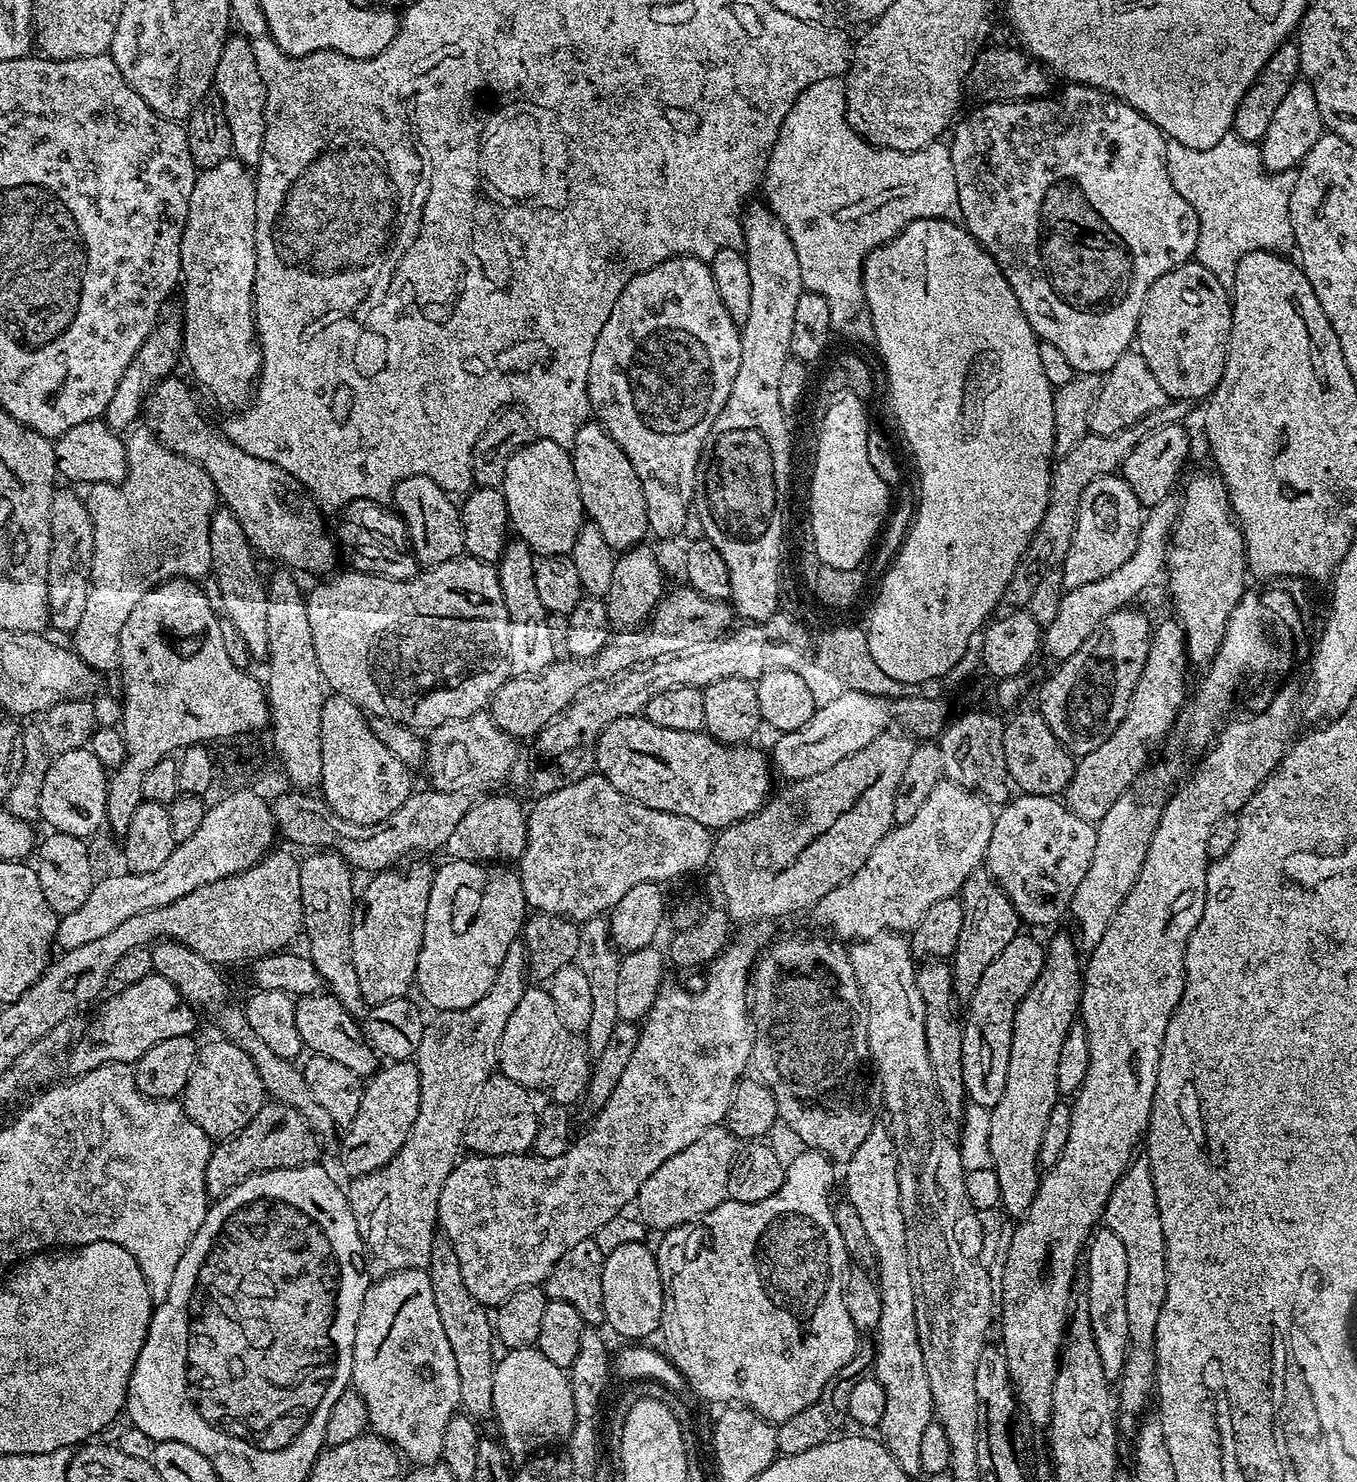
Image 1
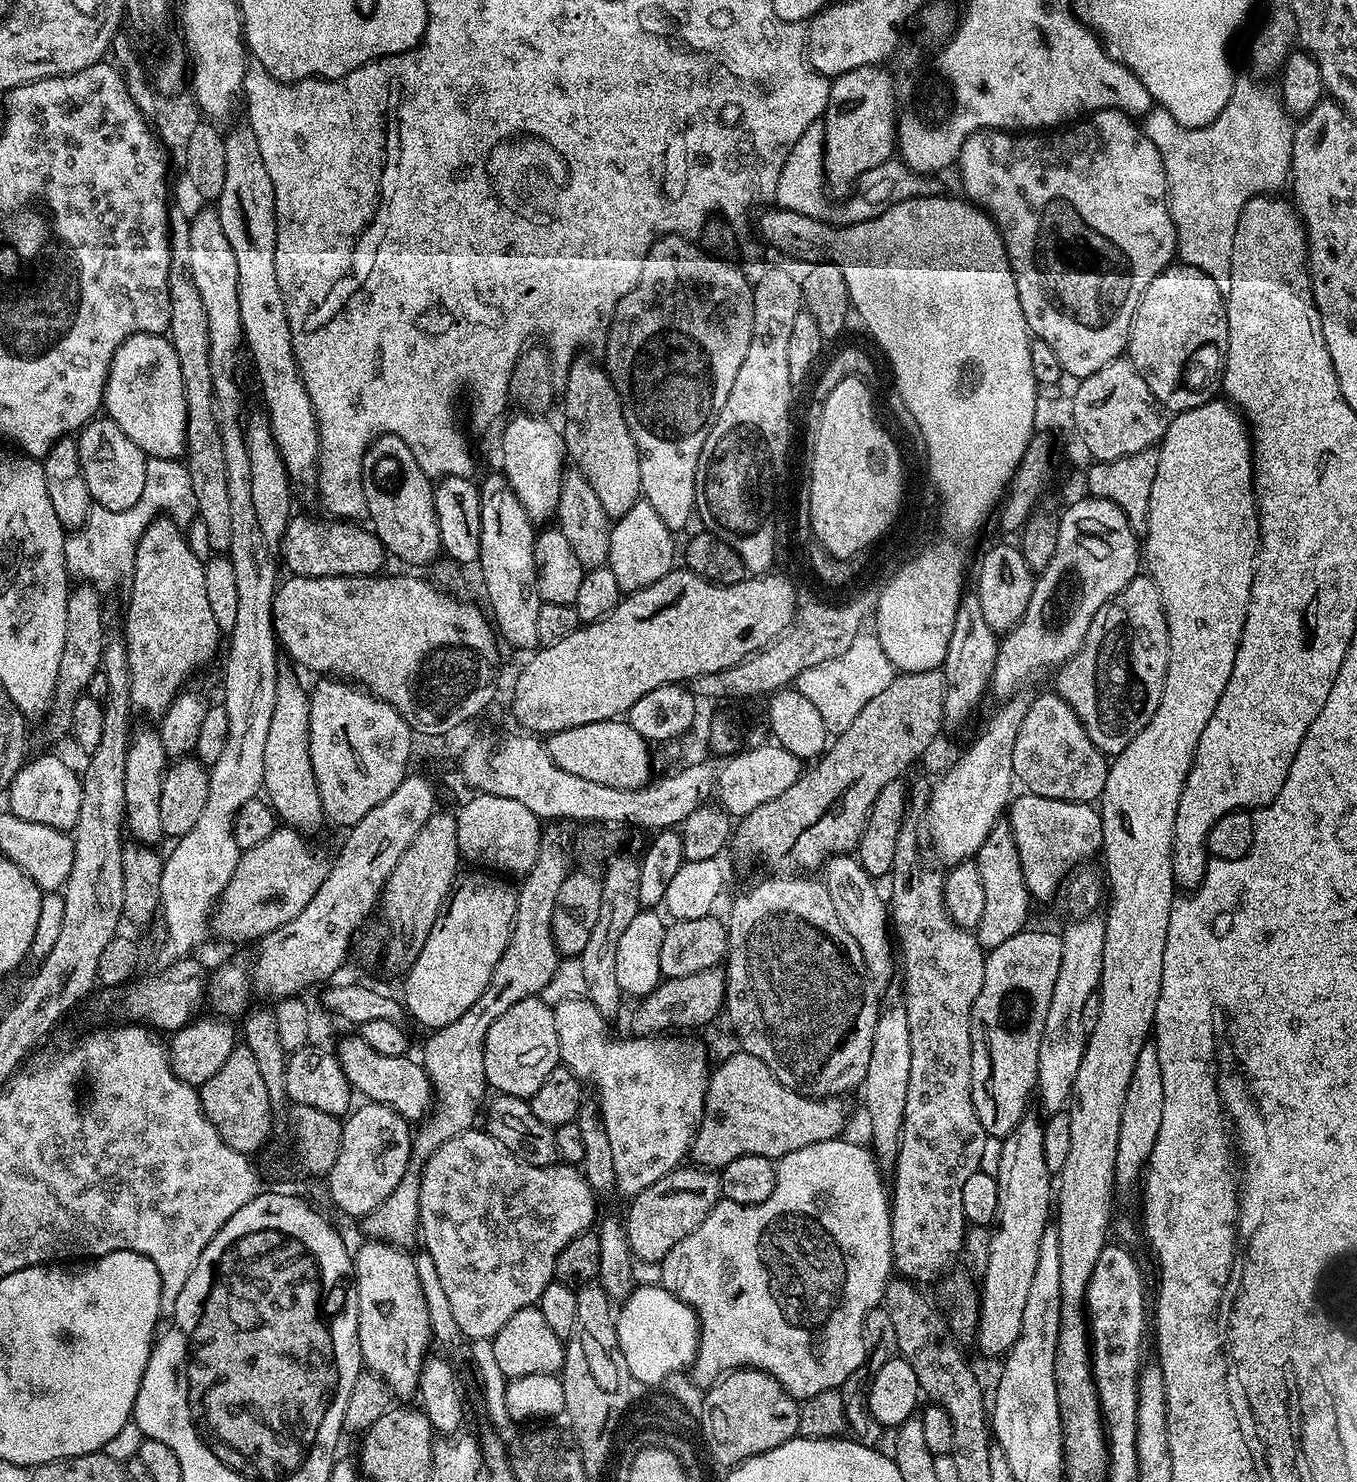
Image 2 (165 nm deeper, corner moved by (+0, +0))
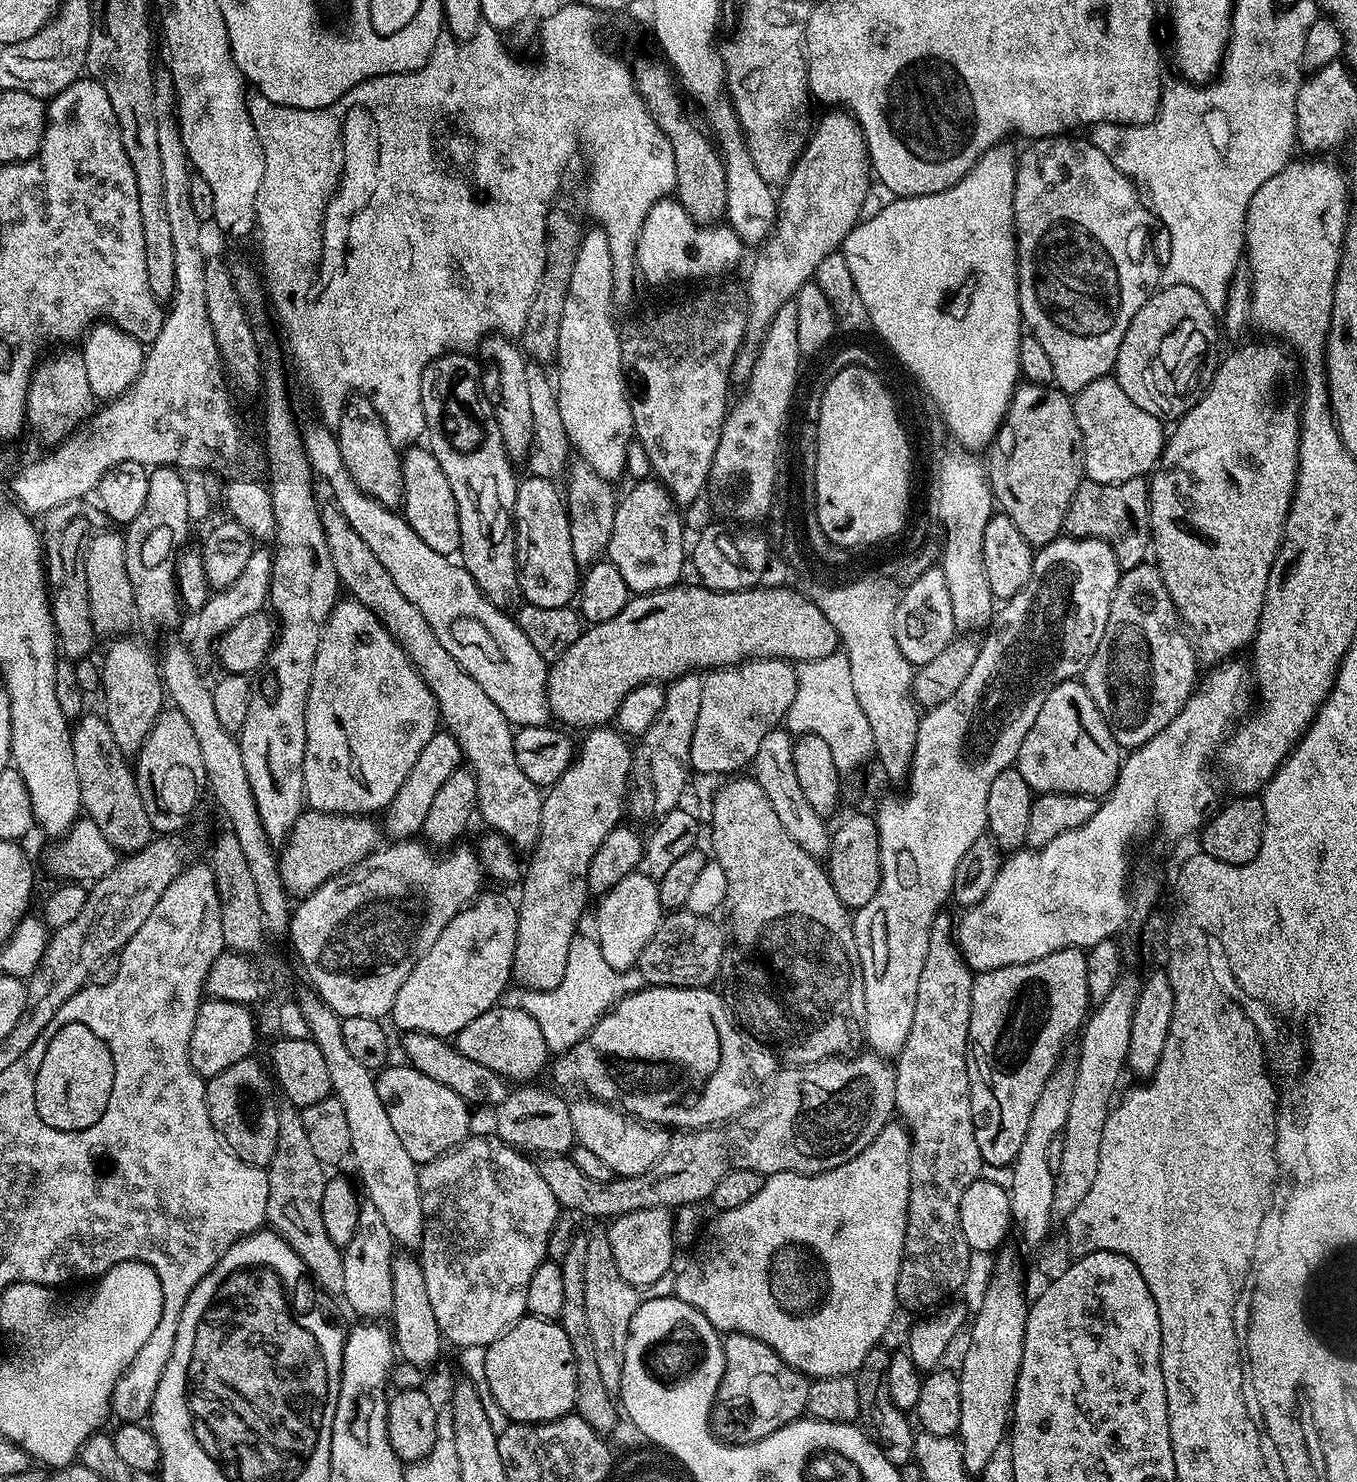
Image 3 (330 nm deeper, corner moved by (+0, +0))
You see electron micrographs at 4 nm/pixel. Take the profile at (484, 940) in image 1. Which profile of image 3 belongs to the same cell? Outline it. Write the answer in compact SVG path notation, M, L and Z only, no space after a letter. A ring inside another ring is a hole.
M487 892L477 896L452 919L450 926L446 926L446 930L438 934L438 942L434 942L434 946L430 946L418 966L410 970L410 978L402 982L402 990L398 990L398 998L394 998L390 1013L390 1020L400 1027L401 1033L425 1032L431 1036L452 1038L470 1022L474 1022L474 1018L486 1014L486 1010L501 1003L500 995L512 980L518 908L506 897L499 896L496 892Z

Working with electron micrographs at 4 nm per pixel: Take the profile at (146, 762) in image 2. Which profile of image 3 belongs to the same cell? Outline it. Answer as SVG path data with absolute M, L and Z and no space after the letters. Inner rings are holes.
M116 638L111 641L108 653L102 659L102 675L104 686L102 697L104 696L103 715L106 717L110 730L114 734L114 742L118 742L118 750L122 750L125 756L132 758L139 753L144 745L152 728L156 725L156 719L166 707L166 693L164 691L164 680L160 676L160 665L157 657L152 657L152 652L144 644L139 644L130 638Z

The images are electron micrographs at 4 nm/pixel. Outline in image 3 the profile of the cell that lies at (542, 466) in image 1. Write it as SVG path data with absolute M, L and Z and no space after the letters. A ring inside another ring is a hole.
M493 334L480 341L478 345L479 359L489 360L496 367L496 384L500 387L500 397L495 397L496 421L498 430L502 430L502 442L508 451L508 458L519 462L529 451L533 451L532 427L533 415L530 414L529 390L526 383L526 359L519 343L515 339Z

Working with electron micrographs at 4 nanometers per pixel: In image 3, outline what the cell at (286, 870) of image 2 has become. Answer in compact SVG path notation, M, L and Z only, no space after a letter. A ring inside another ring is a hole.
M305 810L292 833L286 838L288 846L279 853L280 877L293 897L309 896L330 878L355 868L361 860L377 851L382 828L368 816L337 816L331 812Z

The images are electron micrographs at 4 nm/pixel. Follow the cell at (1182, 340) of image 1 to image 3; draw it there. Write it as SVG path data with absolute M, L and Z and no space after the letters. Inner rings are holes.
M1181 284L1161 287L1149 296L1142 310L1134 314L1122 338L1122 346L1118 346L1114 379L1122 386L1122 390L1126 390L1126 394L1130 394L1130 402L1134 402L1134 406L1142 406L1146 414L1154 414L1165 421L1179 421L1181 416L1191 410L1198 390L1208 387L1209 369L1214 364L1214 359L1208 353L1212 348L1208 339L1215 334L1216 328L1218 332L1217 317L1210 310L1210 306L1202 302L1202 294L1198 294L1198 290Z

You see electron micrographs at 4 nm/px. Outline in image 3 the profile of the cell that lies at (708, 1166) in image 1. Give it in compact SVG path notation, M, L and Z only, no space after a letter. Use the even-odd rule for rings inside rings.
M647 1208L615 1217L607 1225L606 1235L610 1250L614 1250L618 1274L638 1290L658 1283L672 1264L672 1251L678 1248L678 1241L673 1235L673 1219L673 1213L667 1208Z

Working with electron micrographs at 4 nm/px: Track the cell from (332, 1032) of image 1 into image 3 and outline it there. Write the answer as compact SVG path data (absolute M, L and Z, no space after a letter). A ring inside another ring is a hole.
M385 1067L376 1076L378 1098L382 1098L382 1106L386 1106L386 1114L406 1154L410 1154L415 1164L423 1166L459 1148L473 1131L469 1104L454 1090L446 1090L446 1086L434 1082L434 1078L426 1078L414 1067L392 1067Z

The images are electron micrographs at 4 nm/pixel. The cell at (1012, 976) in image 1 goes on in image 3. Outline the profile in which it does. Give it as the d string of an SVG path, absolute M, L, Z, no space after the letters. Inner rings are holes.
M1063 948L1058 950L1054 954L1046 954L1046 958L1038 958L1034 962L1026 962L1025 964L1015 964L1014 966L1002 966L1001 968L995 968L989 972L977 972L975 973L972 982L972 1001L970 1002L970 1030L968 1031L968 1039L970 1041L970 1063L968 1066L968 1081L972 1083L970 1086L970 1110L972 1111L972 1125L974 1126L974 1138L978 1142L978 1150L980 1151L980 1159L984 1164L992 1164L997 1170L1011 1165L1012 1161L1016 1159L1018 1150L1022 1150L1022 1138L1026 1138L1026 1126L1030 1126L1030 1114L1034 1110L1034 1102L1038 1102L1038 1094L1042 1094L1042 1086L1046 1086L1046 1082L1050 1078L1050 1074L1056 1065L1060 1063L1062 1059L1062 1053L1060 1051L1064 1048L1064 1040L1068 1040L1077 1035L1081 1031L1082 1025L1090 1012L1090 1001L1088 998L1088 987L1086 986L1086 958L1084 957L1085 949L1083 948Z

